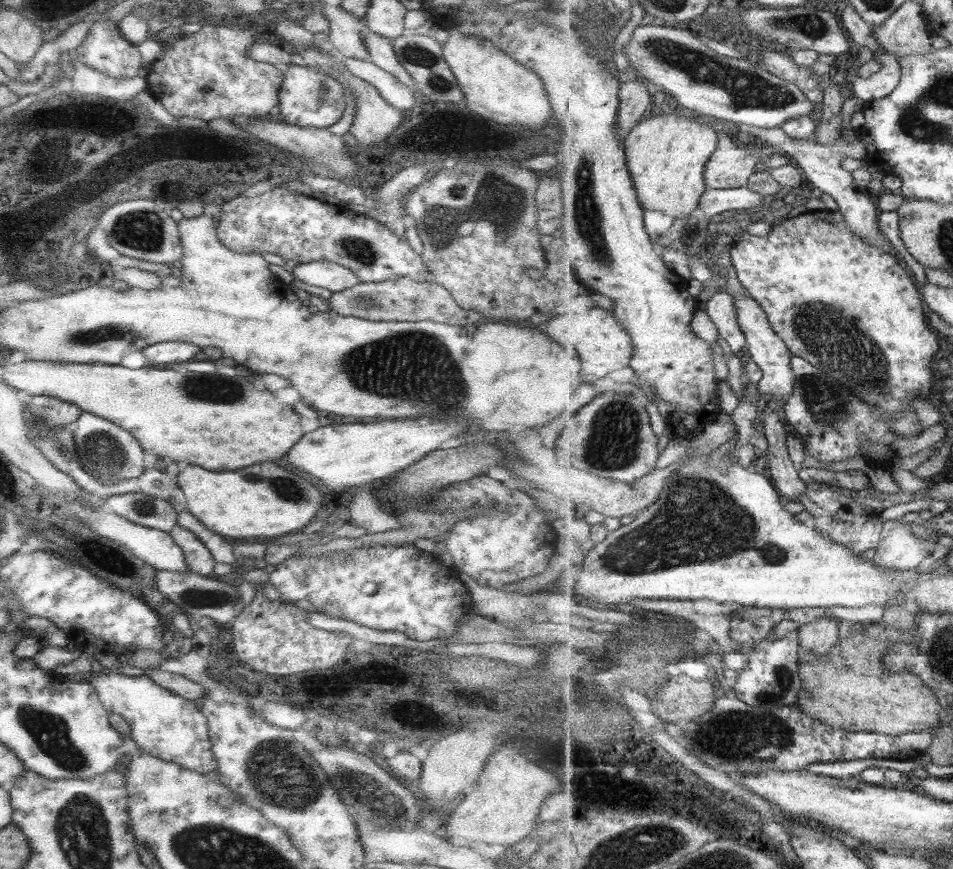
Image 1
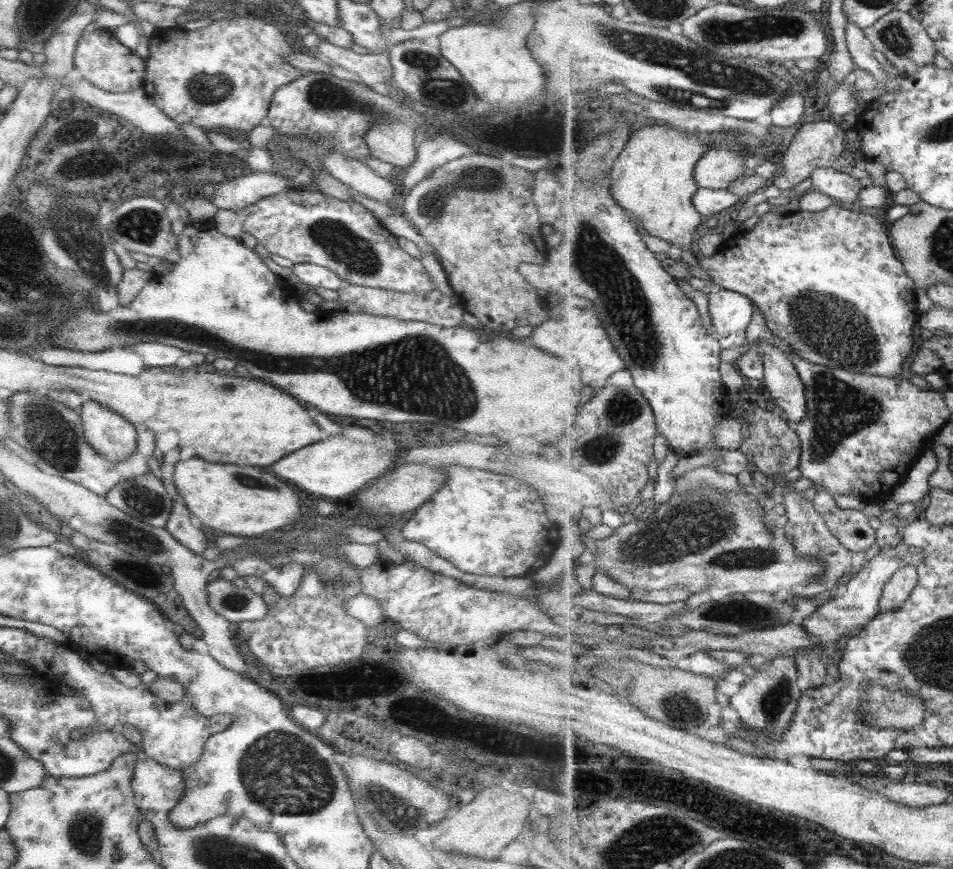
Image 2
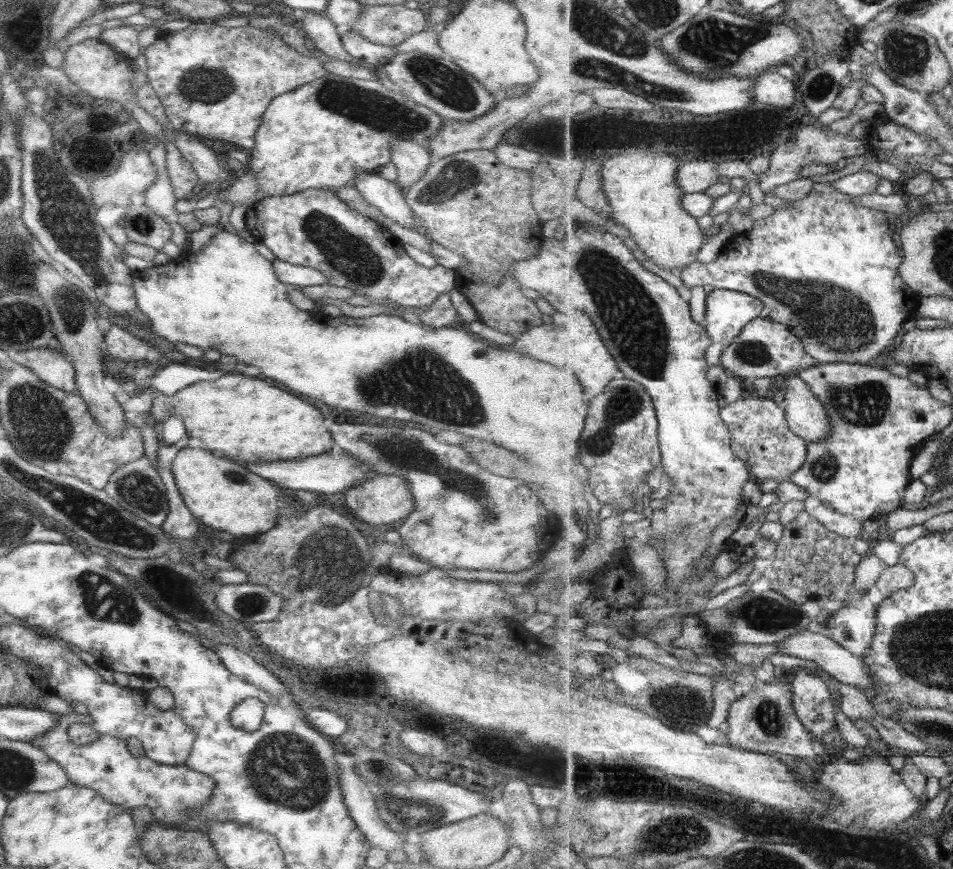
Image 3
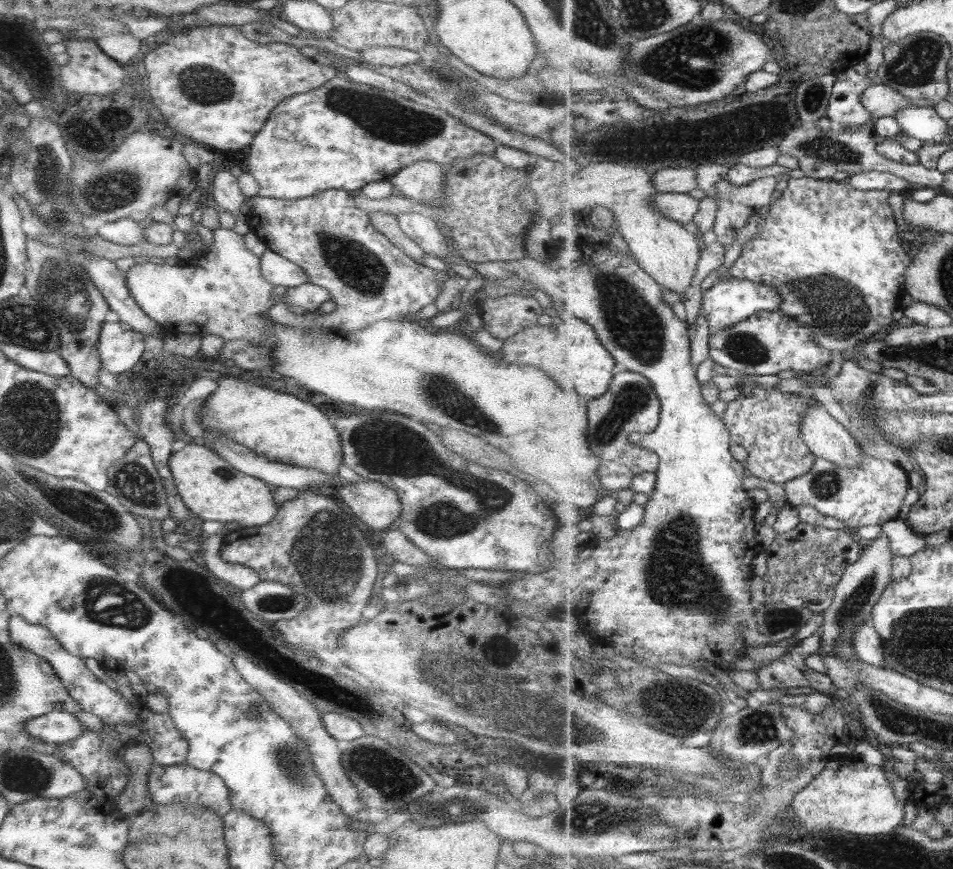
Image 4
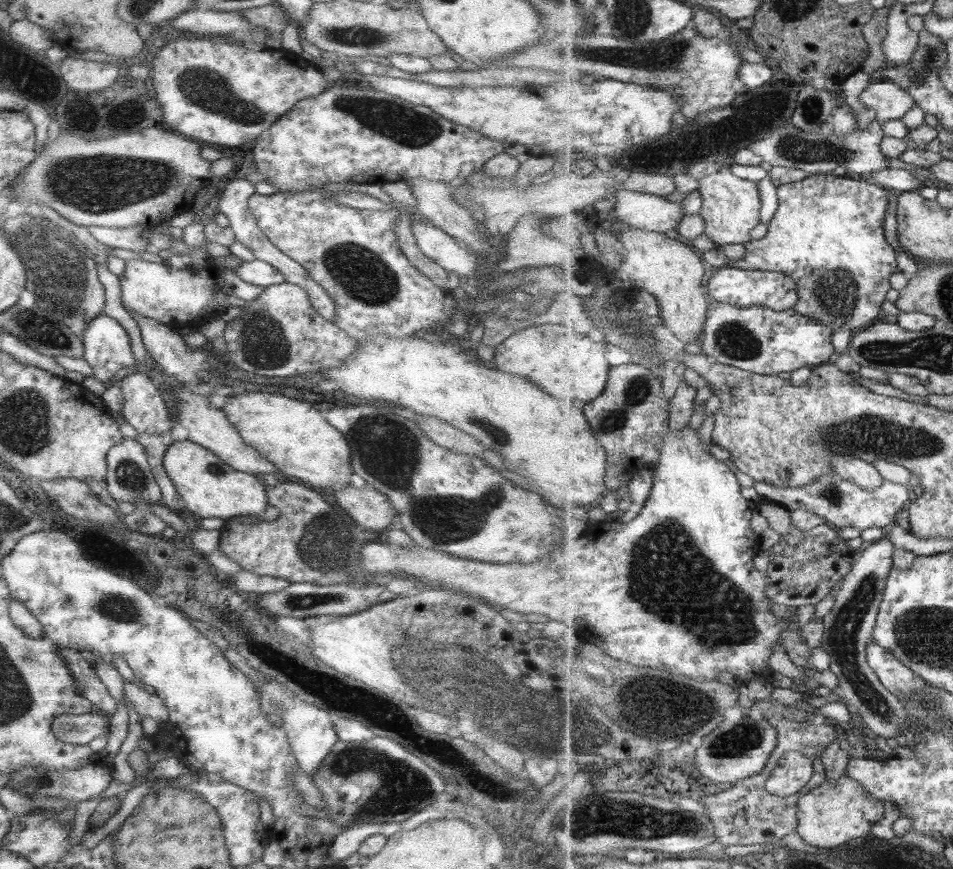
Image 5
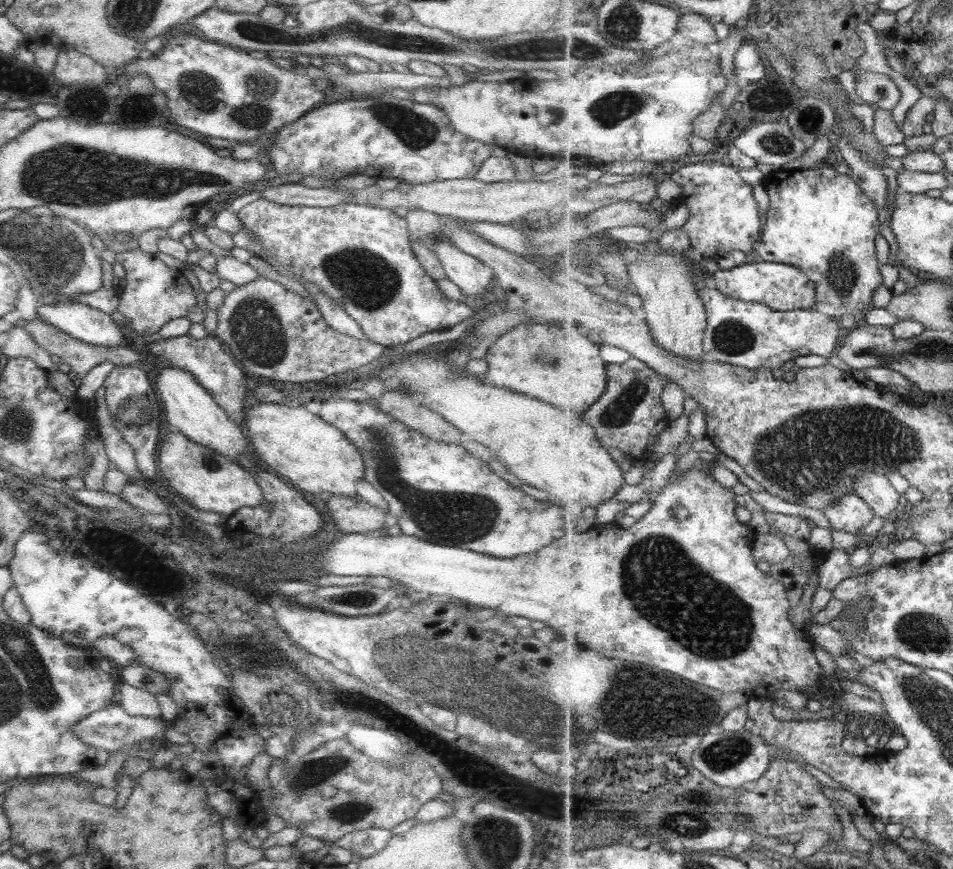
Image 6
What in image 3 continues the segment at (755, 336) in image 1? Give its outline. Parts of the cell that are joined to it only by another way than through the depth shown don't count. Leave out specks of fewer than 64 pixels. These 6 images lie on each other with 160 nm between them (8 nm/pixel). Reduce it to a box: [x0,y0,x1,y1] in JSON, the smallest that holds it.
[782,375,832,443]

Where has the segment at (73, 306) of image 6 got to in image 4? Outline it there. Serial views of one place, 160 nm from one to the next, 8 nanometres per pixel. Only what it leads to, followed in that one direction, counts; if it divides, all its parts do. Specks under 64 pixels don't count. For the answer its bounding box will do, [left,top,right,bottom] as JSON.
[96,321,144,376]

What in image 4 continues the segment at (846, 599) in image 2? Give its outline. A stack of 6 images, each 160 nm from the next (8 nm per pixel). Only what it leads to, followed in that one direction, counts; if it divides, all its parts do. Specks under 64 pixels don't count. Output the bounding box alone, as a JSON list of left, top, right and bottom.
[854,620,888,668]

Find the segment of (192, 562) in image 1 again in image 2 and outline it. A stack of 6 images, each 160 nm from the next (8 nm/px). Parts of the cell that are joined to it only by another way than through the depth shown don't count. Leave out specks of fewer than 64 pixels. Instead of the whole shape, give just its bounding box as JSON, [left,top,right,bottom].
[162,502,209,554]

